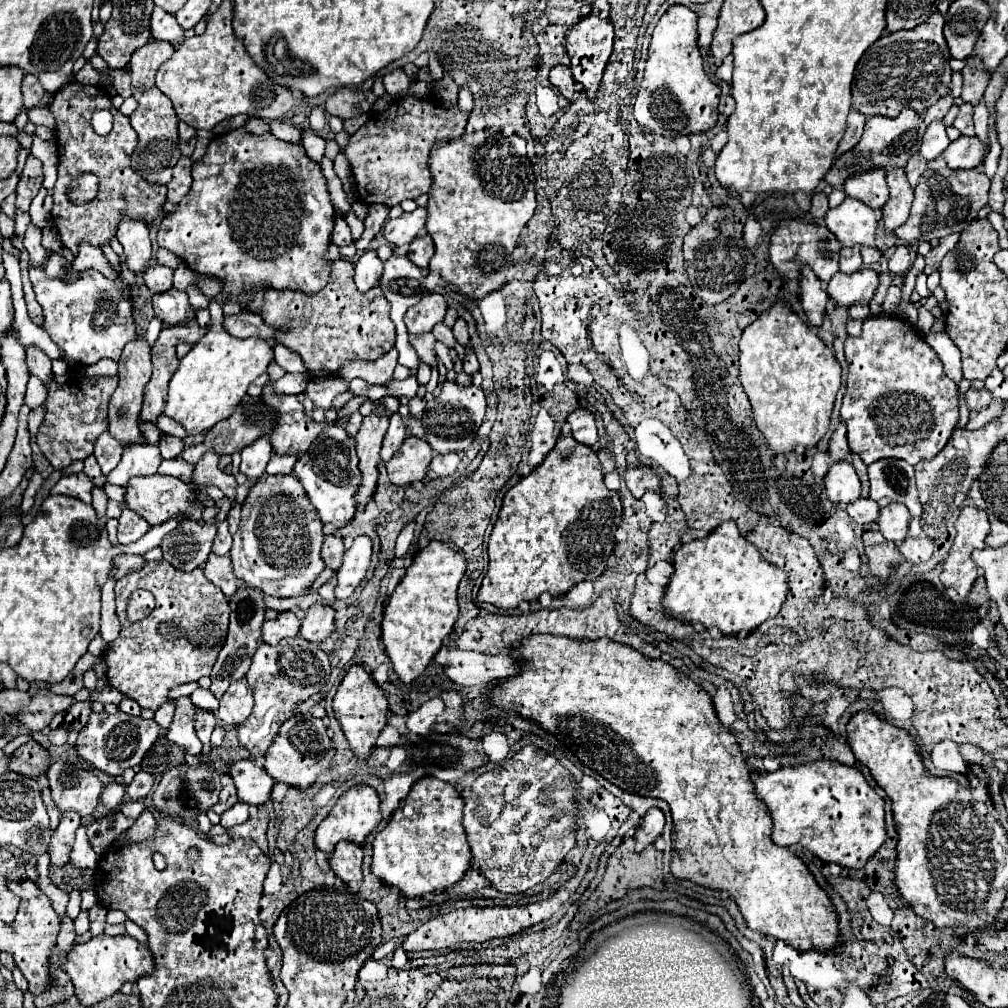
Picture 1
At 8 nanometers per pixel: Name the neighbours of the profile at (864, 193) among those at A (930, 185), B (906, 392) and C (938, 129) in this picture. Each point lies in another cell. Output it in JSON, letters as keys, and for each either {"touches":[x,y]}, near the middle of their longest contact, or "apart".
{"A":"apart","B":"apart","C":"apart"}

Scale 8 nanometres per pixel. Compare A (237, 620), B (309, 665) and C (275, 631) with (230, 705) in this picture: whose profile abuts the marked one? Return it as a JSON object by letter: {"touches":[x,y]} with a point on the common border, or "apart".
{"A":{"touches":[233,681]},"B":{"touches":[252,700]},"C":"apart"}

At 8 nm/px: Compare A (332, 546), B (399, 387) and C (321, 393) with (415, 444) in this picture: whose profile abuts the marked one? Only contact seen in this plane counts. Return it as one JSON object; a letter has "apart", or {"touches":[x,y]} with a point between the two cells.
{"A":"apart","B":"apart","C":"apart"}

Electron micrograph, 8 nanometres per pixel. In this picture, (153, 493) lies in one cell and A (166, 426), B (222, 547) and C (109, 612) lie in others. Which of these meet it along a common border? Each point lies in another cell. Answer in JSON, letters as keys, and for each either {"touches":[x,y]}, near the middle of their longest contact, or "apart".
{"A":"apart","B":"apart","C":"apart"}

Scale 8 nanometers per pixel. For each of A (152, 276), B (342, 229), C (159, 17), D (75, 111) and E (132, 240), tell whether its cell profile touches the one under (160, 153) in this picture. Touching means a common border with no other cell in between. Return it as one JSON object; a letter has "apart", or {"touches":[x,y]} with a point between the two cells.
{"A":"apart","B":"apart","C":{"touches":[163,40]},"D":{"touches":[131,156]},"E":"apart"}

